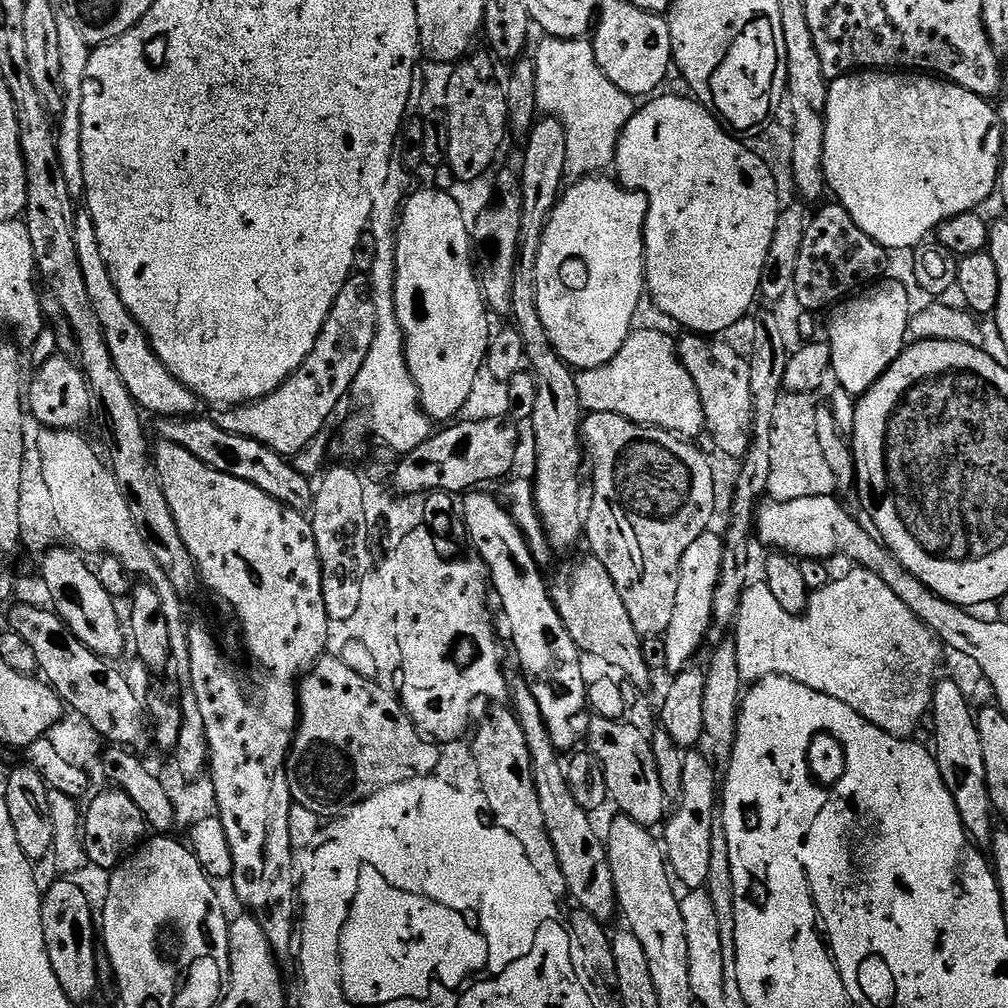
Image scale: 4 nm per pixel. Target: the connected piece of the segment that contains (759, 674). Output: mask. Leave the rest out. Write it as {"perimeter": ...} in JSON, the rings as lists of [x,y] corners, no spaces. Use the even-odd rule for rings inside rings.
{"perimeter":[[[856,566],[853,569],[853,572],[846,573],[841,580],[836,580],[833,584],[818,589],[817,592],[815,589],[808,597],[807,608],[798,616],[791,616],[791,614],[782,610],[782,606],[778,606],[778,598],[774,598],[774,594],[770,594],[770,586],[766,582],[759,582],[760,584],[749,583],[740,599],[740,609],[734,621],[734,629],[736,628],[734,643],[736,645],[736,661],[740,671],[740,679],[744,682],[755,682],[764,679],[765,676],[785,676],[794,682],[802,682],[802,686],[810,686],[810,690],[818,690],[822,694],[846,702],[846,706],[854,709],[859,716],[866,718],[884,732],[889,732],[891,736],[915,737],[917,735],[915,733],[916,727],[919,726],[920,719],[923,716],[925,719],[932,707],[932,689],[935,688],[938,679],[936,671],[940,668],[942,645],[938,637],[912,613],[910,606],[906,606],[906,602],[902,602],[902,598],[898,598],[898,594],[894,594],[894,590],[890,590],[890,586],[886,586],[886,582],[882,582],[882,578],[878,578],[878,574],[874,574],[869,568]]]}

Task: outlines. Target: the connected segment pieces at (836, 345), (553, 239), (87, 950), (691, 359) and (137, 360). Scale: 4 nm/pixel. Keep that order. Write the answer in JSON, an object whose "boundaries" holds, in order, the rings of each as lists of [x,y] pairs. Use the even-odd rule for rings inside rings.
{"boundaries":[[[[881,279],[863,289],[862,294],[835,305],[828,320],[826,342],[832,355],[831,375],[852,395],[859,398],[876,385],[878,378],[906,347],[910,336],[910,311],[908,288],[896,280]],[[905,339],[905,340],[904,340]]],[[[597,174],[586,176],[575,181],[573,188],[565,187],[557,204],[552,210],[548,224],[541,238],[541,248],[537,254],[537,308],[541,316],[542,326],[546,326],[548,342],[559,354],[561,360],[573,370],[600,368],[616,357],[618,350],[626,342],[626,338],[634,330],[632,319],[640,308],[640,299],[645,299],[646,285],[644,283],[644,223],[648,217],[648,197],[643,192],[633,192],[621,186],[615,179],[607,180],[607,175]]],[[[56,878],[42,892],[42,930],[46,938],[46,950],[50,954],[50,966],[73,1005],[97,995],[94,946],[98,941],[98,924],[92,921],[92,904],[88,896],[72,878]]],[[[684,334],[684,337],[679,337],[678,351],[680,353],[680,361],[682,366],[686,366],[686,370],[690,374],[690,378],[694,382],[694,386],[698,386],[698,398],[702,402],[702,414],[704,415],[704,426],[707,435],[712,435],[712,440],[716,443],[716,448],[720,452],[725,452],[728,456],[736,456],[736,458],[743,458],[748,452],[748,447],[752,444],[752,421],[754,419],[752,414],[752,395],[750,394],[750,366],[748,360],[745,357],[740,357],[734,349],[728,344],[723,344],[723,339],[713,338],[708,334]]],[[[86,210],[76,213],[74,222],[74,247],[78,249],[78,266],[82,266],[82,278],[86,281],[86,290],[90,294],[90,303],[94,305],[94,314],[98,314],[98,322],[102,322],[102,334],[106,334],[106,346],[110,346],[110,358],[114,358],[114,367],[118,370],[122,382],[126,382],[126,390],[134,398],[136,407],[145,413],[153,412],[156,418],[163,417],[195,417],[202,401],[190,389],[182,386],[166,366],[154,354],[148,341],[144,327],[126,310],[126,302],[118,298],[118,290],[114,290],[114,282],[110,278],[110,270],[106,262],[102,262],[102,250],[98,250],[98,234],[94,234],[94,222]]]]}

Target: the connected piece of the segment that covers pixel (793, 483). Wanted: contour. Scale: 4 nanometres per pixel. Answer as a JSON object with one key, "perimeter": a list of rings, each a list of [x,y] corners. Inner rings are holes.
{"perimeter":[[[785,391],[778,406],[774,406],[772,423],[772,445],[770,446],[770,482],[767,495],[778,502],[790,502],[811,496],[836,496],[838,489],[834,470],[822,454],[818,442],[816,421],[817,401],[806,392]]]}

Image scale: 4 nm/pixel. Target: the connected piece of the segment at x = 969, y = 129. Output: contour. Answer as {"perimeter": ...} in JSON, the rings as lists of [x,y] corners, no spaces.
{"perimeter":[[[861,70],[850,72],[831,81],[826,98],[826,138],[824,139],[824,178],[830,192],[843,208],[848,211],[850,218],[874,242],[884,249],[912,248],[923,245],[924,240],[933,235],[942,222],[954,218],[963,212],[979,209],[980,203],[988,195],[995,193],[1000,179],[1000,155],[1002,154],[1002,126],[1000,114],[992,108],[985,97],[974,94],[951,80],[937,78],[931,74],[909,74],[904,70]]]}

